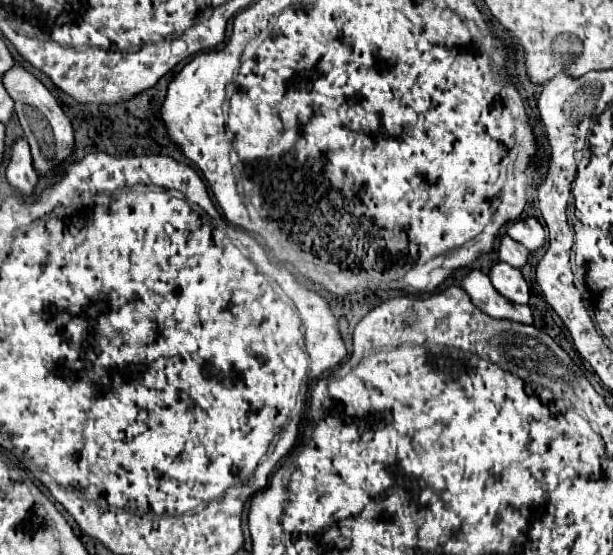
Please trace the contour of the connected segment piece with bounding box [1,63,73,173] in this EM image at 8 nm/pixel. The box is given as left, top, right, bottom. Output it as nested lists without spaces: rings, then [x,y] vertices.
[[[15,63],[11,71],[7,71],[1,77],[1,83],[5,85],[7,93],[15,101],[15,113],[25,131],[25,139],[31,145],[35,171],[53,173],[71,155],[71,149],[73,149],[73,127],[69,117],[63,113],[63,109],[59,107],[55,97],[49,93],[49,89],[33,73],[29,73],[21,63]]]

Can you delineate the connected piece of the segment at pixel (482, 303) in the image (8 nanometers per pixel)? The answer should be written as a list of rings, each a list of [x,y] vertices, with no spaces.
[[[471,269],[463,277],[461,287],[469,293],[473,305],[479,307],[481,311],[485,311],[487,315],[491,315],[495,319],[511,319],[511,321],[519,321],[519,323],[533,323],[529,305],[517,305],[517,303],[511,303],[509,299],[503,299],[495,291],[495,287],[491,285],[489,277],[483,271]]]

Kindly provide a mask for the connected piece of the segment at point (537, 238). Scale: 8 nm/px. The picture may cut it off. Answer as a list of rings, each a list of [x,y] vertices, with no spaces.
[[[527,217],[527,219],[517,219],[509,223],[507,235],[521,245],[525,245],[529,251],[537,251],[545,243],[545,229],[539,223],[537,217]]]

